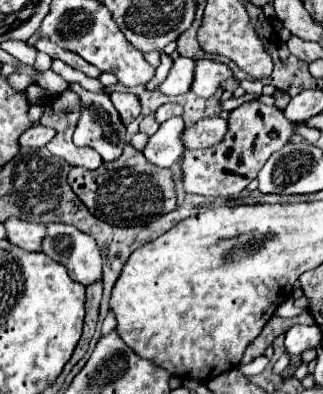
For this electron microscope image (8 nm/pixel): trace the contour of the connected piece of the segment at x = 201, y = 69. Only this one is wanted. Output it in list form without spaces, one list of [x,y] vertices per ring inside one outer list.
[[[198,59],[196,69],[194,69],[194,83],[192,83],[192,93],[198,97],[214,97],[214,93],[220,89],[222,81],[232,79],[234,73],[228,69],[224,63],[208,61],[208,59]]]

